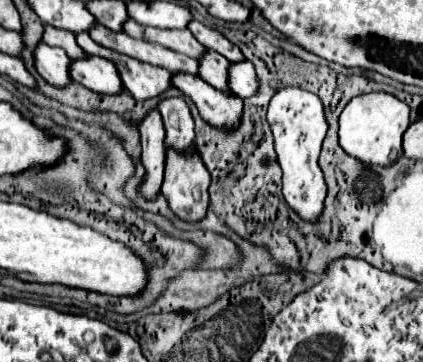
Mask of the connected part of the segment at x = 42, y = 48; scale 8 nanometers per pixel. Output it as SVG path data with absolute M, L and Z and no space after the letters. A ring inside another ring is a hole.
M39 44L35 50L35 68L37 72L55 88L65 88L71 84L69 64L73 60L61 48L49 48L47 44Z

